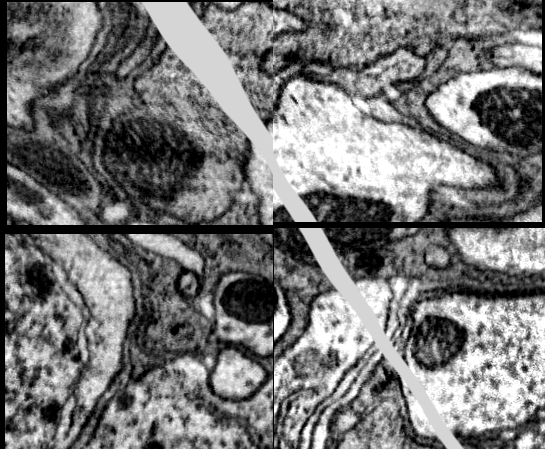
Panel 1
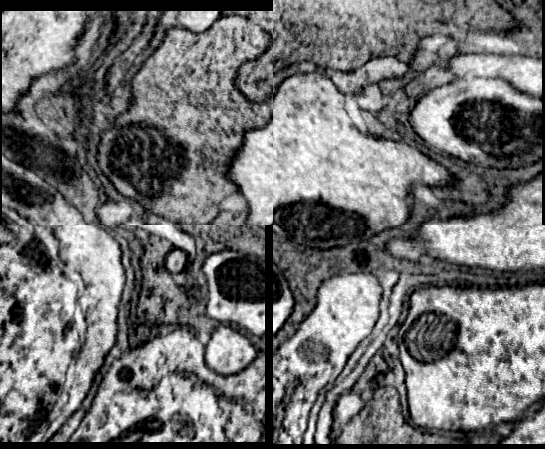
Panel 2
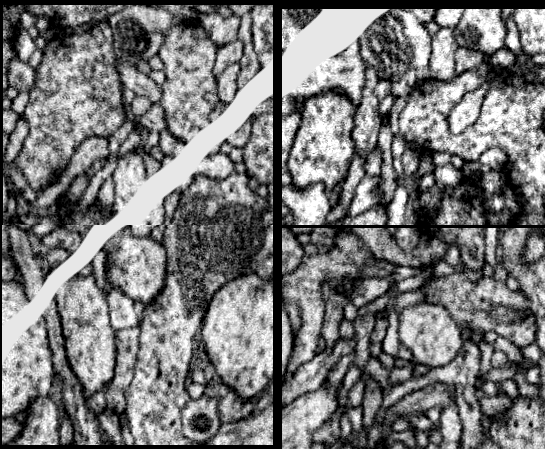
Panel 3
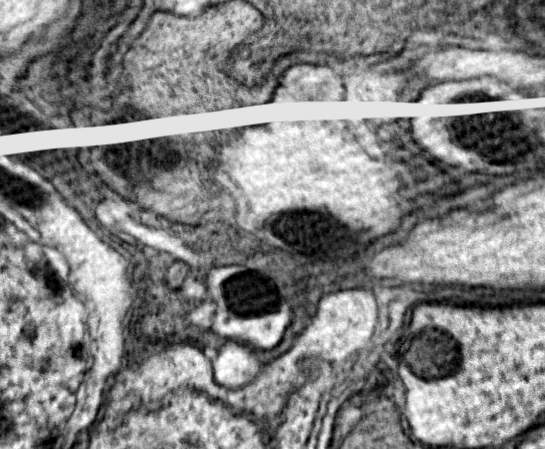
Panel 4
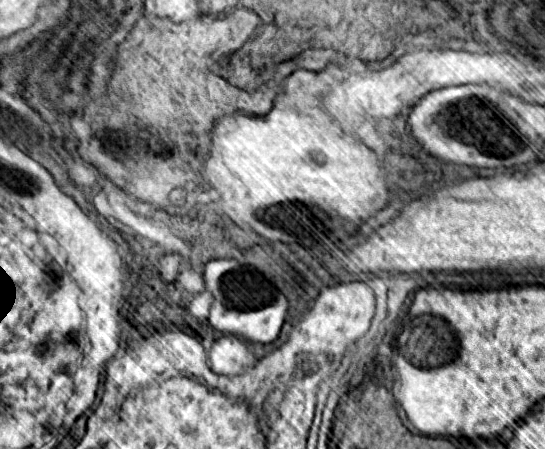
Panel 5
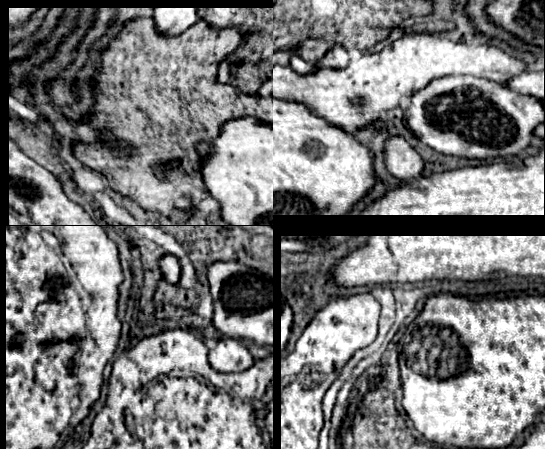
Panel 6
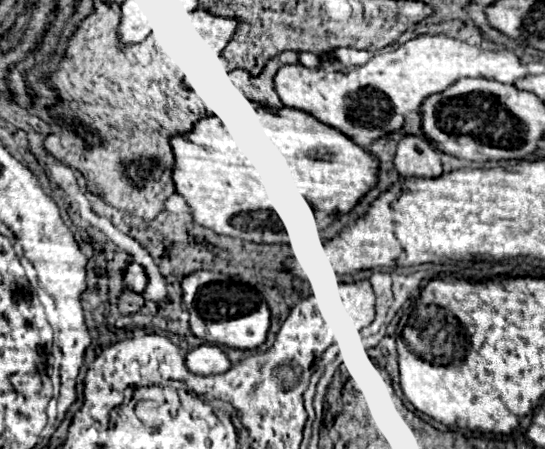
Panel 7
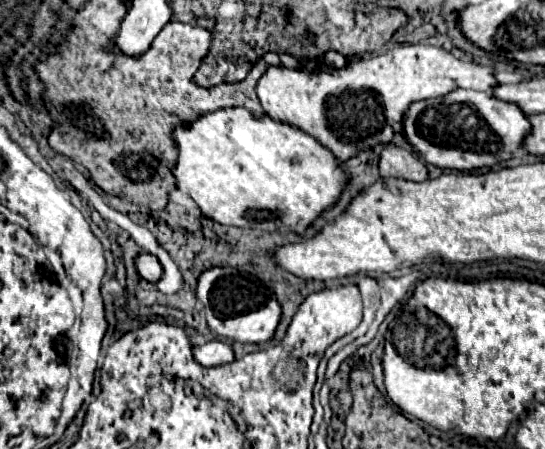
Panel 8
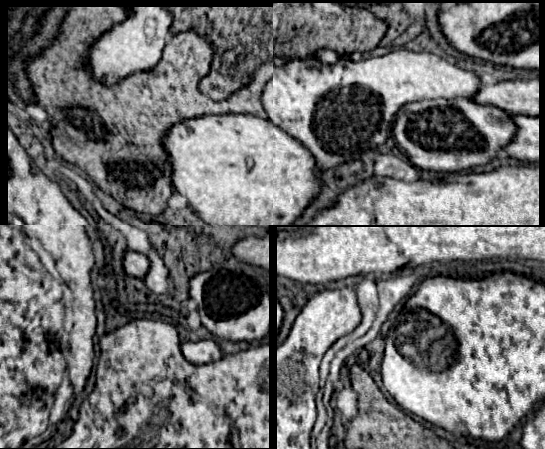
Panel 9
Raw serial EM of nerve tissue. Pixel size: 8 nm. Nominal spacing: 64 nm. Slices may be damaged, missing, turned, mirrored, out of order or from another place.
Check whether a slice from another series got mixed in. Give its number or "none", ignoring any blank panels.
3

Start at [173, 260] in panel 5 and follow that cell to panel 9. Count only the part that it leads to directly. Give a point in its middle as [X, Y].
[138, 265]

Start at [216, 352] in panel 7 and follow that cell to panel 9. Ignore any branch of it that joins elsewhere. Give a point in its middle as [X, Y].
[205, 352]

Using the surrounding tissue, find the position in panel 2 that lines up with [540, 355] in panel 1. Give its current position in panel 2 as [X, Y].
[534, 349]

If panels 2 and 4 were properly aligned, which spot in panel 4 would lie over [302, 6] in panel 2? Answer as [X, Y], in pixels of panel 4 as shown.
[304, 0]

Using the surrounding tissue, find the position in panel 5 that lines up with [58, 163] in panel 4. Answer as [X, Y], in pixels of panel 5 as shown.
[57, 154]

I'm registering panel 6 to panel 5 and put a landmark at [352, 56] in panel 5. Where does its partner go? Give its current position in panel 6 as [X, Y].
[350, 46]

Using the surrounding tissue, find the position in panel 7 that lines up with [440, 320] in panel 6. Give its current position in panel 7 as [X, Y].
[441, 304]

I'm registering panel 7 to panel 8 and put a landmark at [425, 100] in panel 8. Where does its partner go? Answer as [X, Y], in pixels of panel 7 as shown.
[439, 93]

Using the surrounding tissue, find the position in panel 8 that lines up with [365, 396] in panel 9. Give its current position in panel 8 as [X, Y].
[361, 394]

